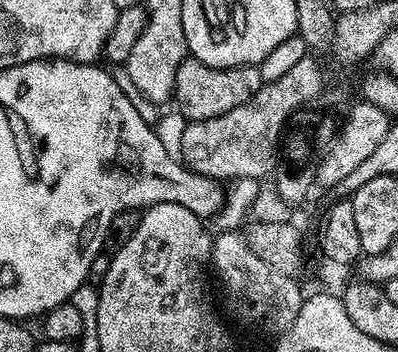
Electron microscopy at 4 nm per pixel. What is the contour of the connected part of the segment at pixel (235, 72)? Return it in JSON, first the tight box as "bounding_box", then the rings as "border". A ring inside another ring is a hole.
{"bounding_box":[174,57,261,121],"border":[[[185,57],[178,65],[174,77],[174,107],[188,121],[206,121],[210,117],[222,117],[222,113],[230,113],[230,109],[246,105],[250,97],[258,93],[261,85],[259,66],[211,67],[197,59]]]}

